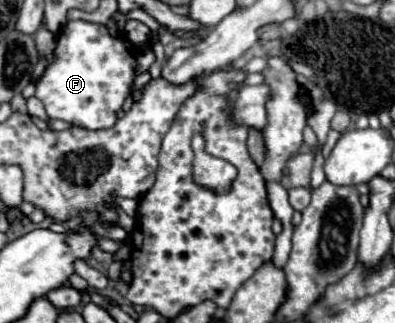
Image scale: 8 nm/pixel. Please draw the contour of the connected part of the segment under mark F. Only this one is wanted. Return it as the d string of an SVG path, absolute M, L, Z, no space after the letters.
M67 21L57 37L53 49L53 61L45 69L43 77L35 83L35 97L45 105L45 111L51 119L61 119L83 129L109 129L117 121L117 111L129 95L129 89L135 81L135 45L125 37L109 35L109 29L99 23L89 21Z

